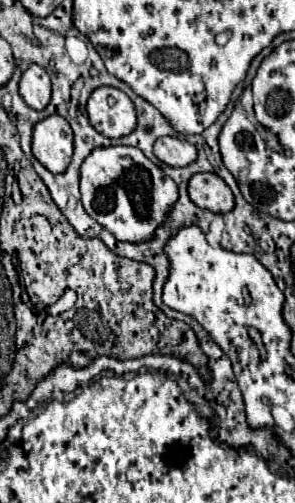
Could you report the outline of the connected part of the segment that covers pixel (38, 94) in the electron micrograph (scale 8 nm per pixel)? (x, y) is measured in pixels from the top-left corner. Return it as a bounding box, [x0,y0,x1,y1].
[19,65,51,111]

